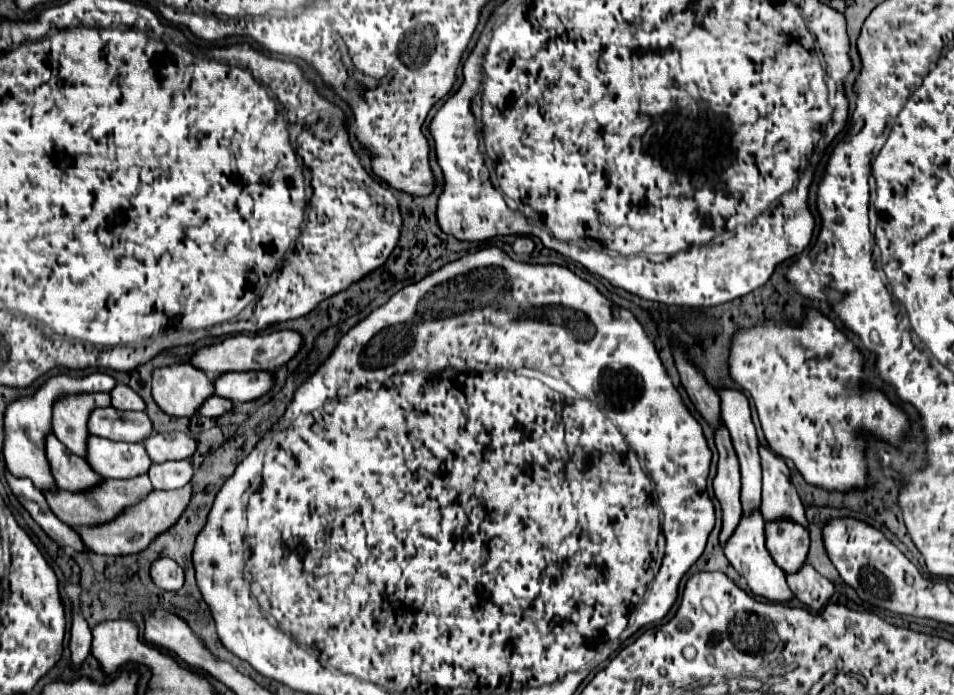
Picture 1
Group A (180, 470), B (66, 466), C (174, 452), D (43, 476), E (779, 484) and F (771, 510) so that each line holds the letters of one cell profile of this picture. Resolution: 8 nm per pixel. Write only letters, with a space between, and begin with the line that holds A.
A
B
C
D
E F

